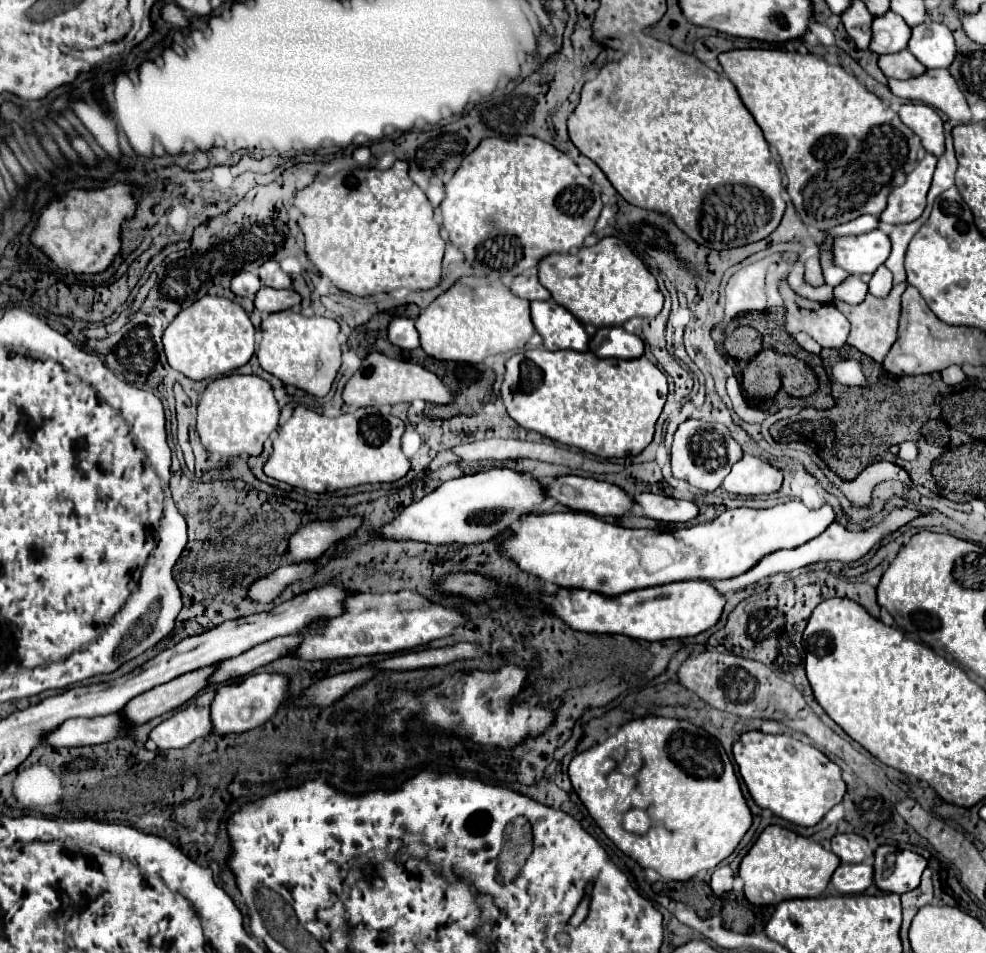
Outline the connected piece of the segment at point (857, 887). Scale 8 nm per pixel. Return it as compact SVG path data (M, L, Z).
M874 853L871 861L861 863L841 863L835 869L831 883L843 895L857 895L863 893L873 884Z

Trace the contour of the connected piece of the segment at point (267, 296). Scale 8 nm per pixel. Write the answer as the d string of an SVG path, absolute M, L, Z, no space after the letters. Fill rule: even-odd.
M261 287L255 297L255 307L261 313L275 313L275 311L285 311L291 307L299 307L301 297L293 289L269 289Z

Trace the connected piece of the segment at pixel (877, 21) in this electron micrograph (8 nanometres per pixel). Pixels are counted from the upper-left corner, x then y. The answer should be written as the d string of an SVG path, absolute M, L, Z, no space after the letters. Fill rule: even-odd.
M889 11L883 17L873 19L873 39L871 39L871 51L877 55L889 55L899 53L907 49L907 43L911 39L911 27L893 11Z

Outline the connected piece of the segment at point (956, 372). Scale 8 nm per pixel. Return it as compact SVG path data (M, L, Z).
M951 365L947 369L941 371L941 379L947 383L947 385L959 385L963 379L965 379L965 373L961 371L959 365Z

